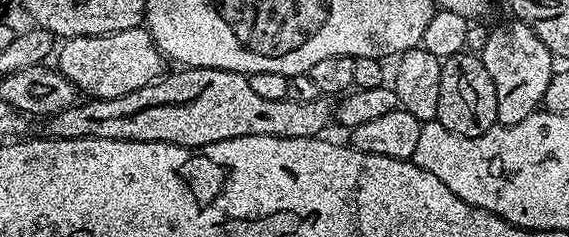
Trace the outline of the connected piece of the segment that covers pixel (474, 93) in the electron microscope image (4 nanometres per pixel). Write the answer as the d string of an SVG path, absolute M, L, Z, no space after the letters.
M464 51L442 58L441 91L437 95L435 120L451 134L477 138L494 128L497 119L497 87L493 87L493 79L489 79L489 71L485 71L482 56L475 54L474 57L470 51Z

